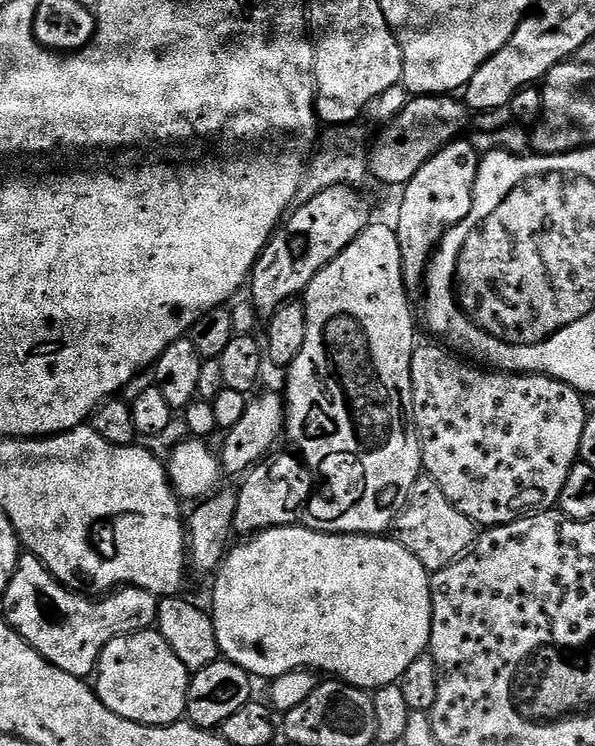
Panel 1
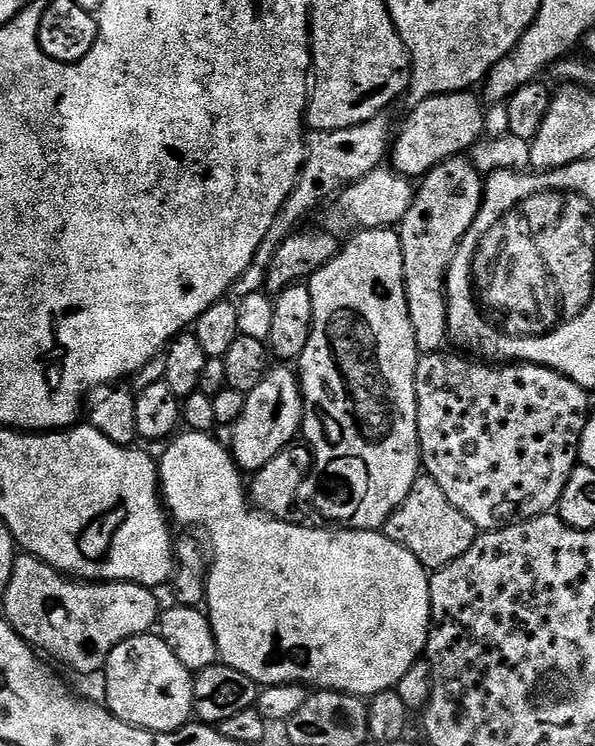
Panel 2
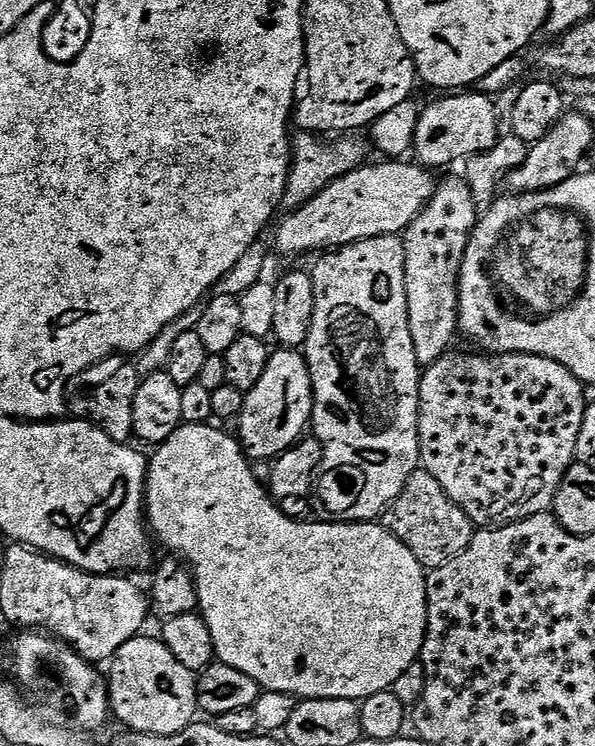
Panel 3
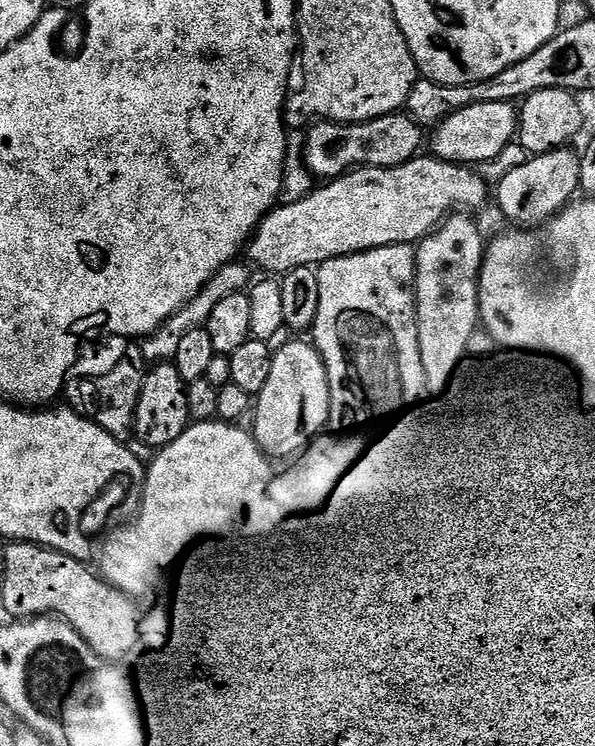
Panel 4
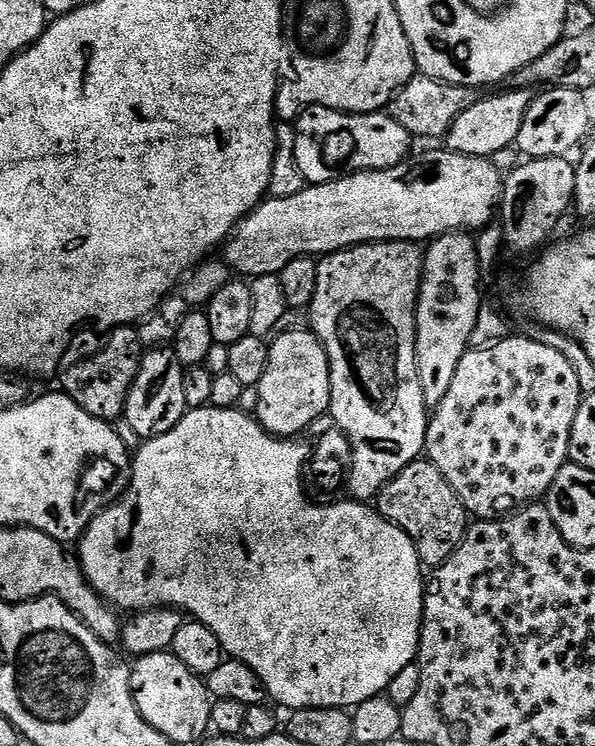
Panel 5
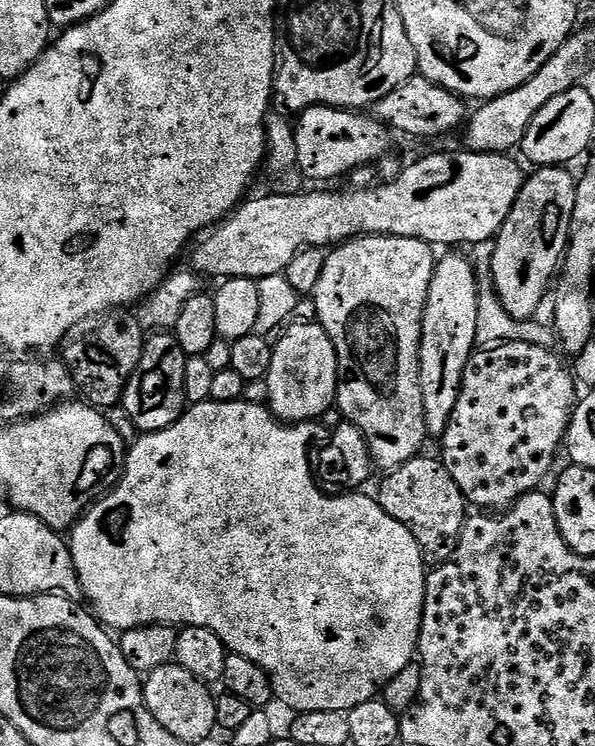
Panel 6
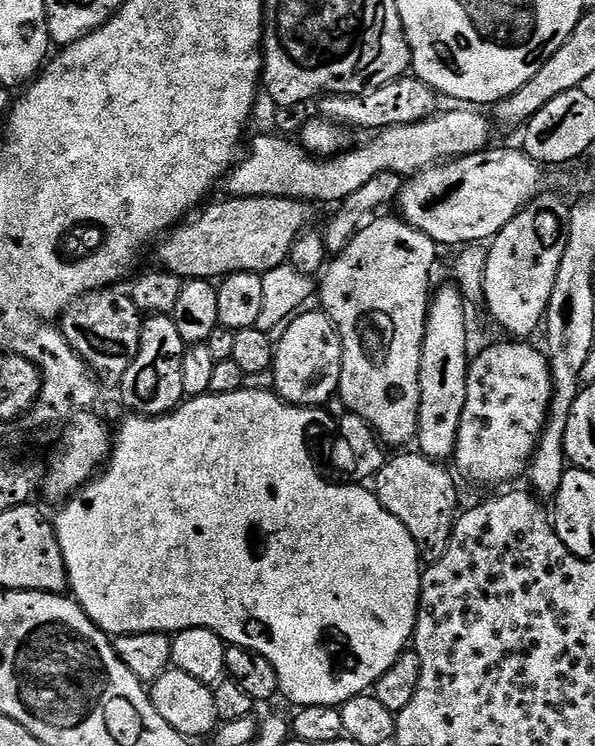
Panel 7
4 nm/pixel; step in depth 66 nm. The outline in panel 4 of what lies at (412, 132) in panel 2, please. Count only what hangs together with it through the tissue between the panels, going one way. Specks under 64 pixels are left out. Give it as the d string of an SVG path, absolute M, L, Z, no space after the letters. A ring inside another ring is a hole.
M512 102L471 104L450 114L435 125L431 155L438 160L465 166L494 162L518 136L518 108Z

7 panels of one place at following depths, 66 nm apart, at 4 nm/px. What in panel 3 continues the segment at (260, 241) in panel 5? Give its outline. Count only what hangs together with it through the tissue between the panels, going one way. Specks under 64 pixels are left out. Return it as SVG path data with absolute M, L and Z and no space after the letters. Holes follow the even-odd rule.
M415 162L372 163L338 178L297 212L287 213L276 232L277 246L292 256L300 256L303 252L339 250L359 240L403 234L436 193L437 181L432 180L429 169Z

